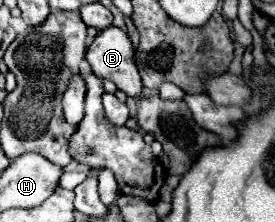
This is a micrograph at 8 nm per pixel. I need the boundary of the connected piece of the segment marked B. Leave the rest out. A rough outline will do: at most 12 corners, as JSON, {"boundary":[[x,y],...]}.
{"boundary":[[100,31],[86,61],[130,97],[142,95],[126,31]]}

